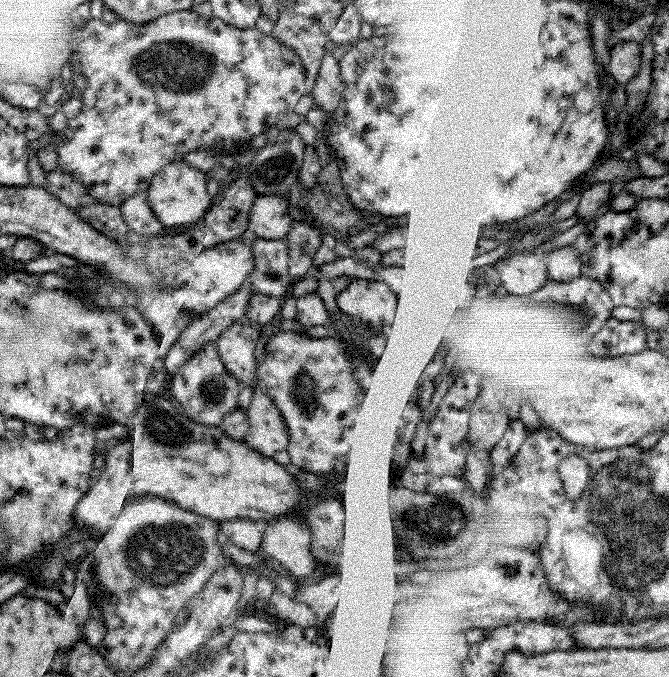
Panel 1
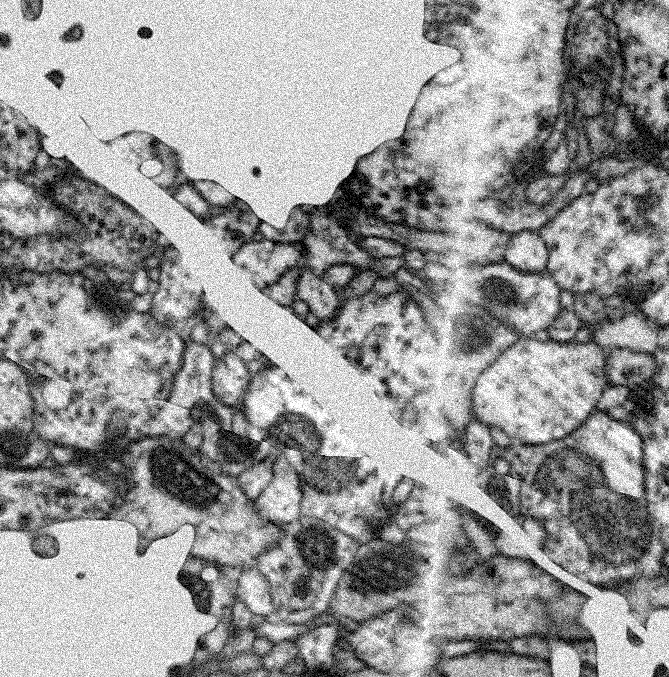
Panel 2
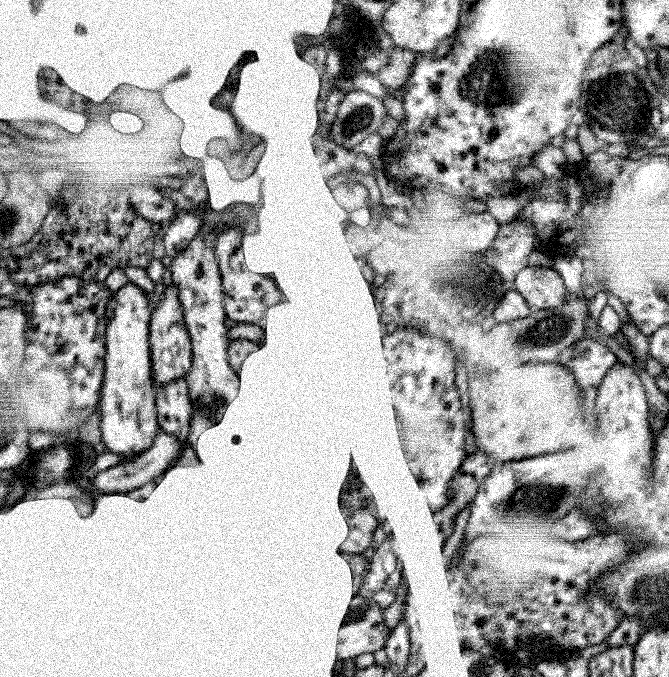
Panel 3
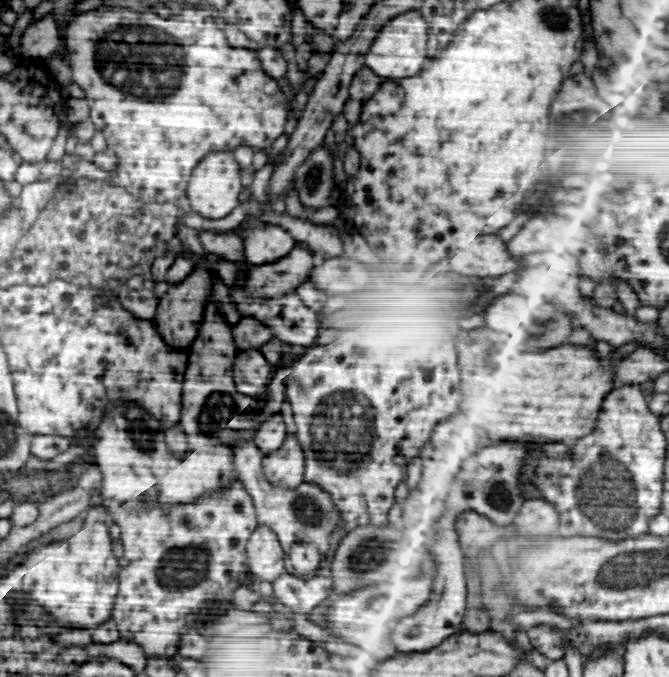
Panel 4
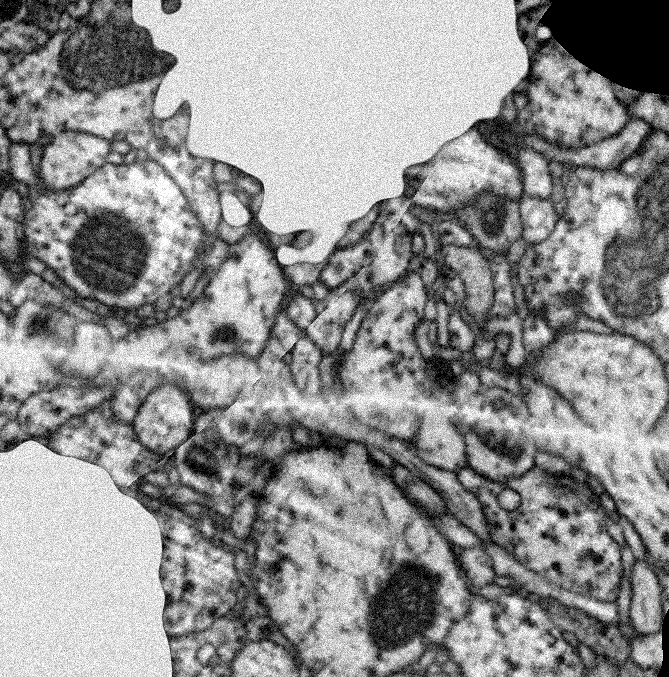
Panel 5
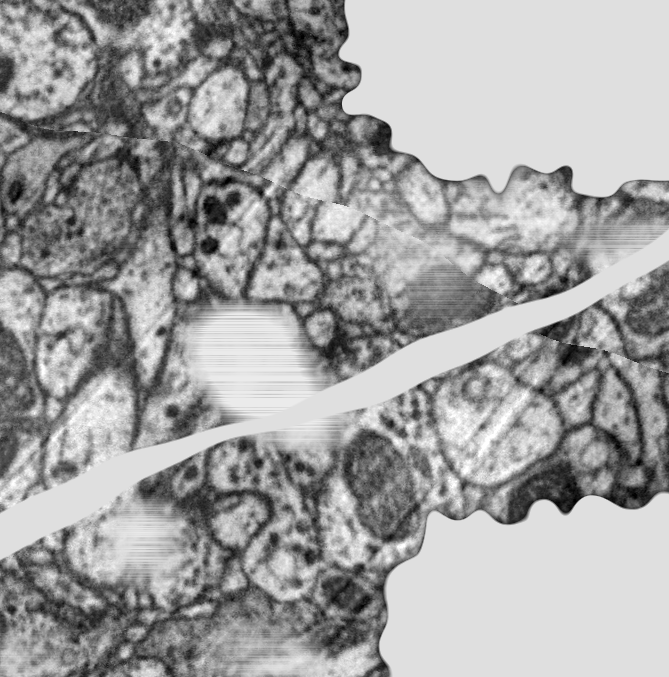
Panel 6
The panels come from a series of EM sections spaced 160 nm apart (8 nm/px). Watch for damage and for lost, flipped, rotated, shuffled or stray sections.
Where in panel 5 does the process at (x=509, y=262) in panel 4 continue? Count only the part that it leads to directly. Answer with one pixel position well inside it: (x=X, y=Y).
(x=439, y=443)

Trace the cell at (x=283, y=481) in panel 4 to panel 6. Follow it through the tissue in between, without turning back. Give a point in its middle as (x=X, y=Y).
(x=234, y=521)

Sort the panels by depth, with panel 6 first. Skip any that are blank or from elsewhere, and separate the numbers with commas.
6, 3, 4, 2, 1, 5

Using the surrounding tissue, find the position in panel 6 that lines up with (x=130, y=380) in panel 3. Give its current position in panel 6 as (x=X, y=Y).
(x=155, y=360)

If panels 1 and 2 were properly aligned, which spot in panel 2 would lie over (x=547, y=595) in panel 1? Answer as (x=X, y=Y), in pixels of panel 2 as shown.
(x=525, y=605)

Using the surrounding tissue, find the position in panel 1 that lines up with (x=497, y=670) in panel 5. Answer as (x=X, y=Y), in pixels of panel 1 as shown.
(x=668, y=98)

